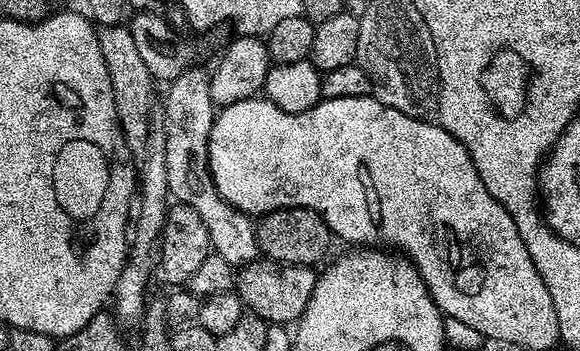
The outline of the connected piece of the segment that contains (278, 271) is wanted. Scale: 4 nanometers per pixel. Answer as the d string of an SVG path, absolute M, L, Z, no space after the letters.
M256 261L242 266L235 275L235 294L252 314L270 325L293 325L311 301L318 272L309 265Z

